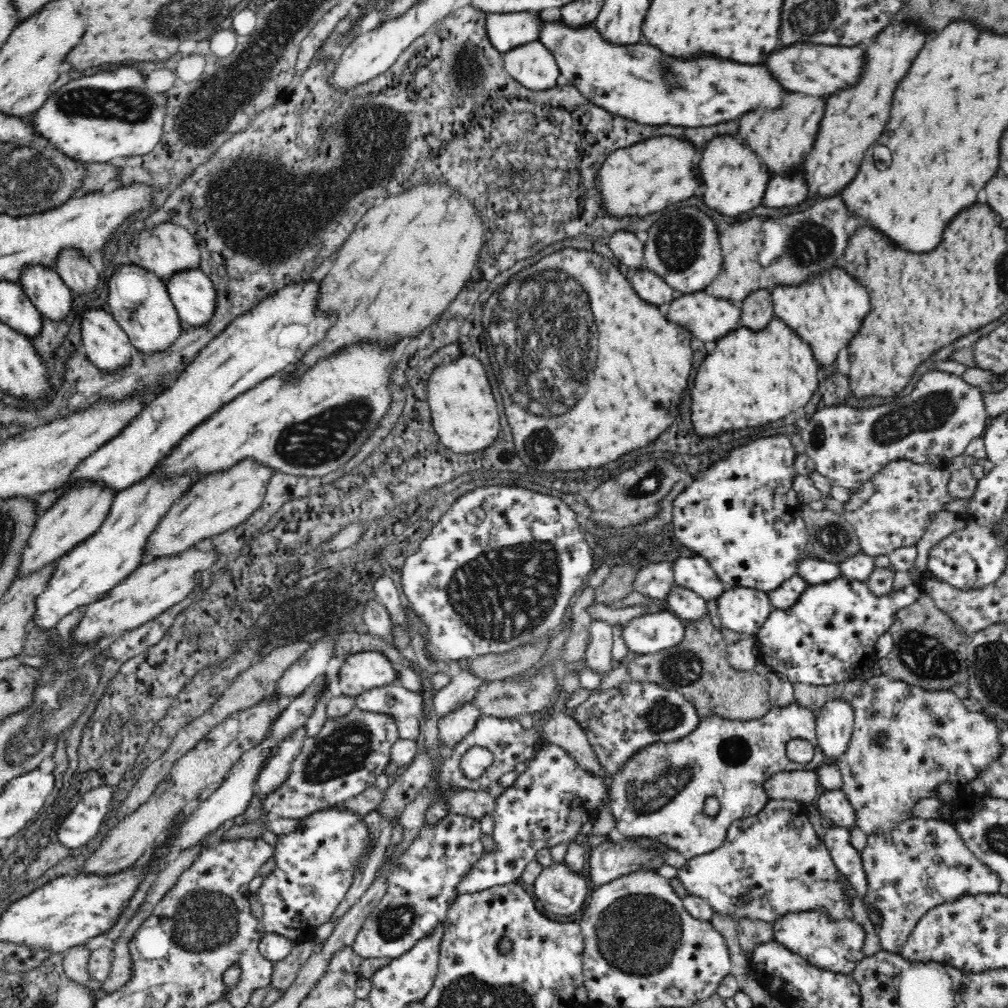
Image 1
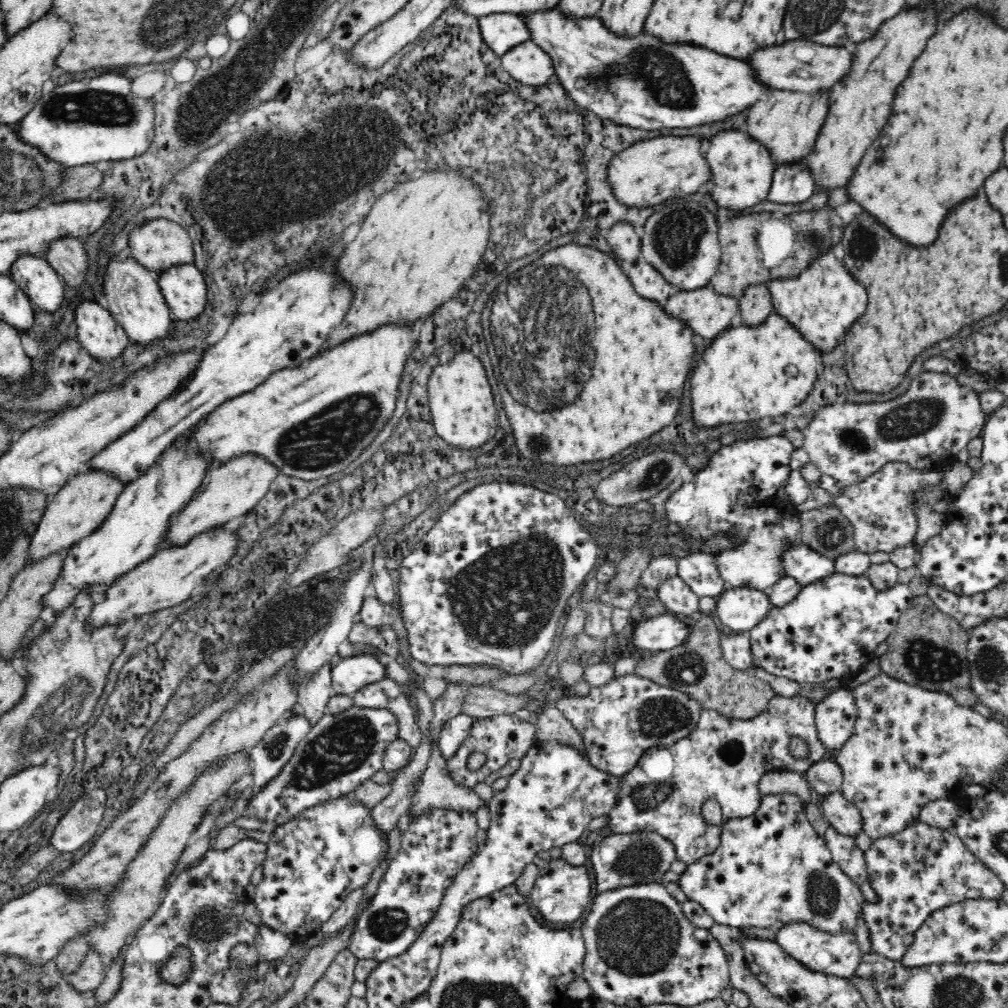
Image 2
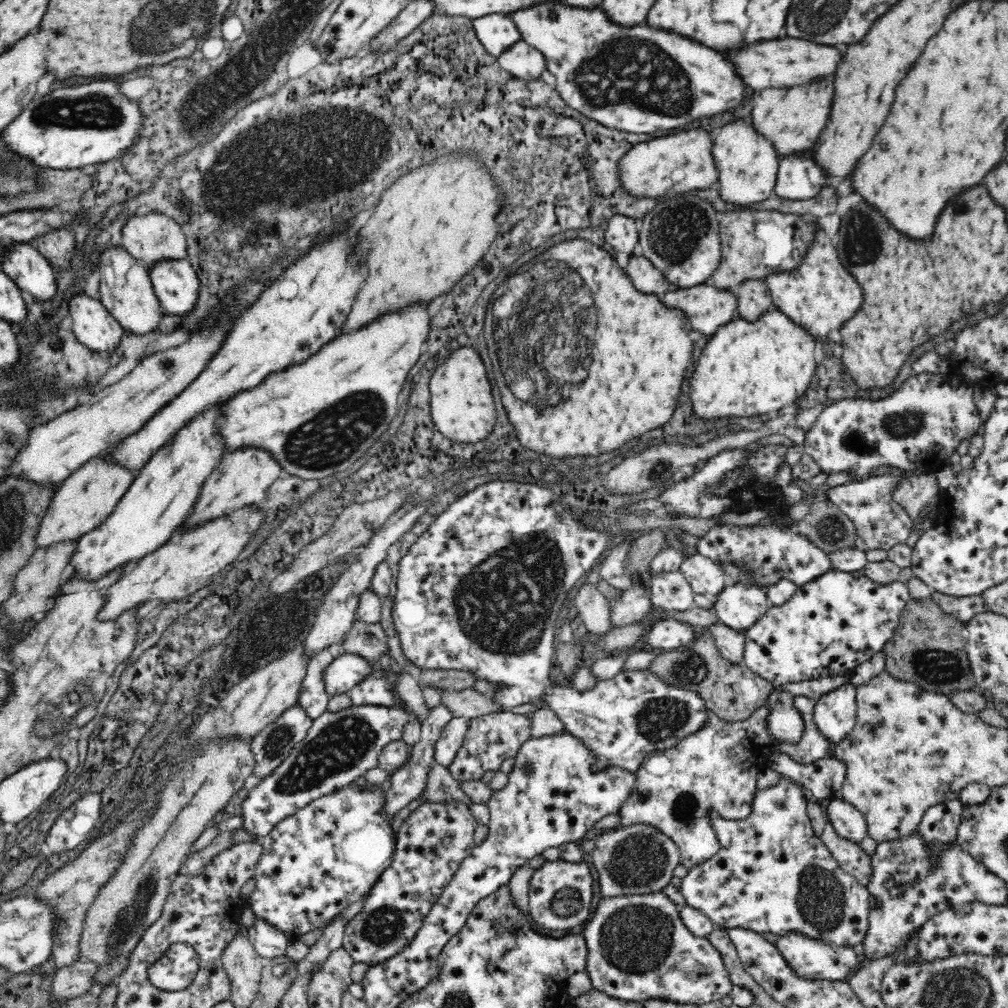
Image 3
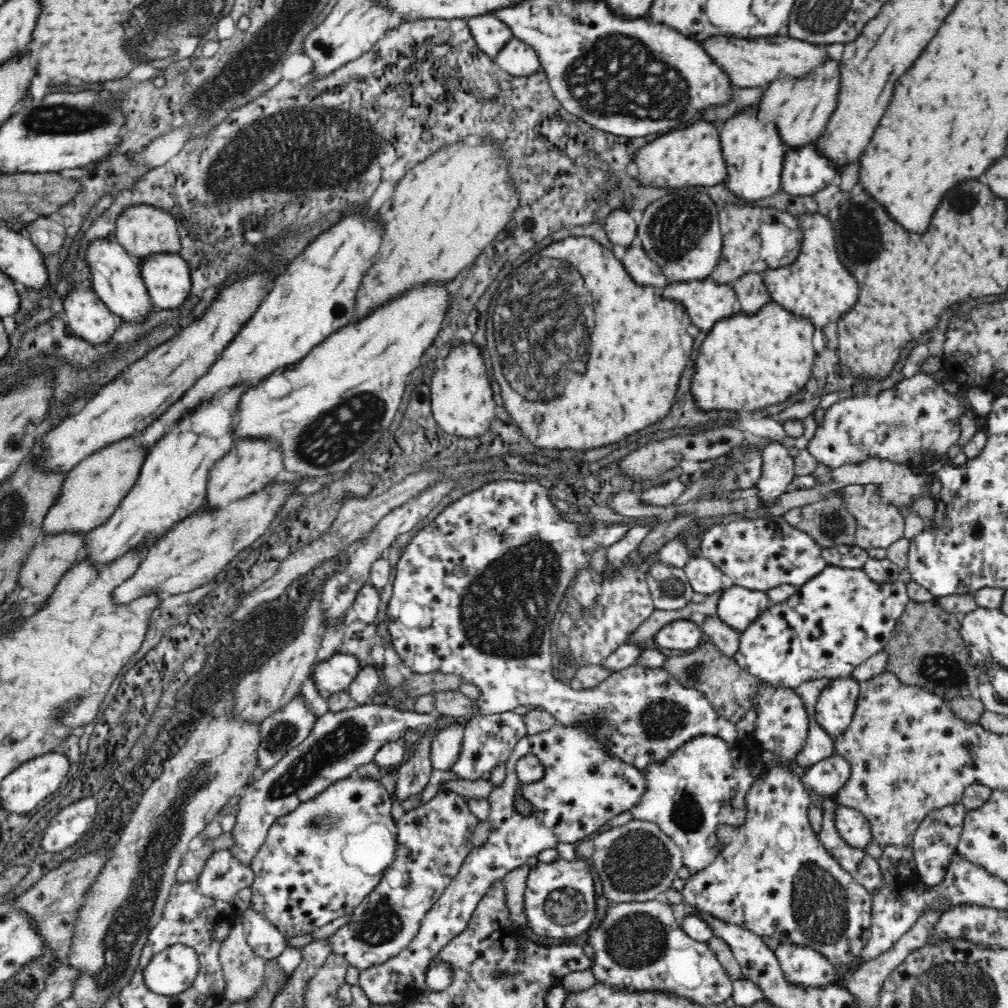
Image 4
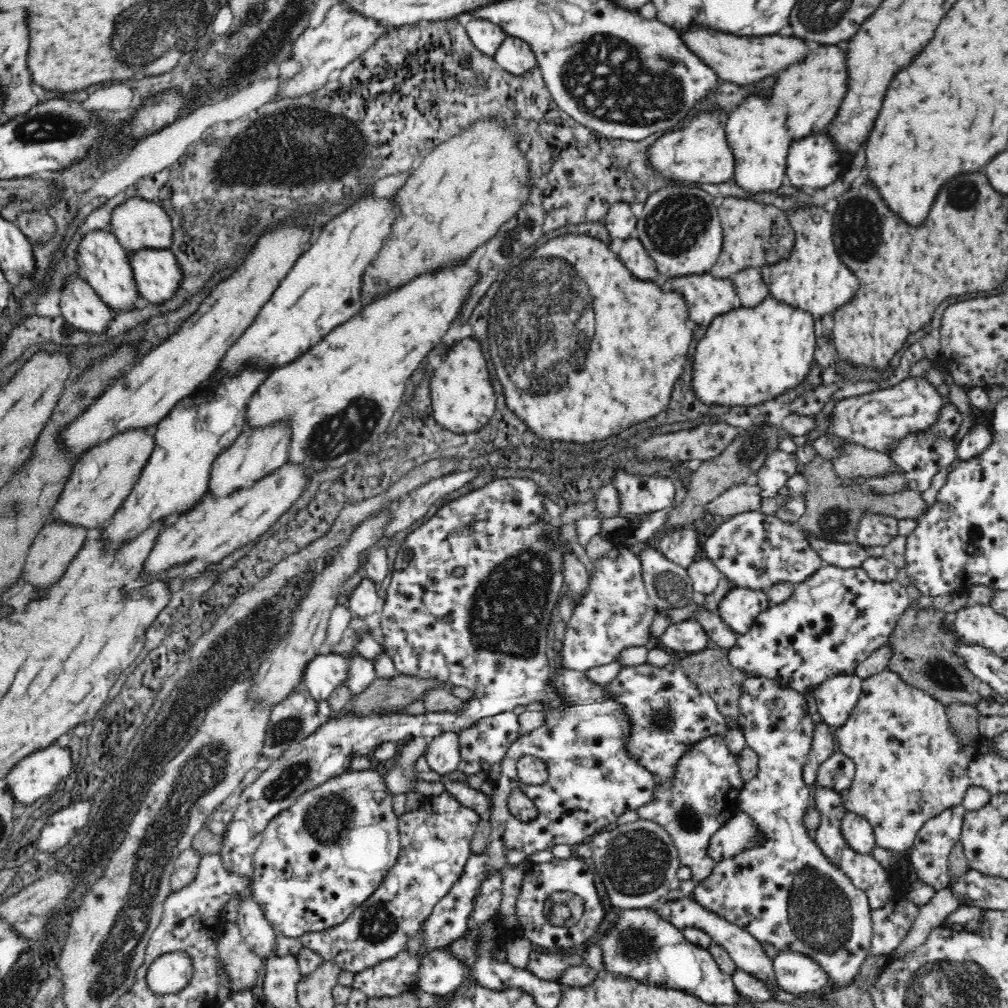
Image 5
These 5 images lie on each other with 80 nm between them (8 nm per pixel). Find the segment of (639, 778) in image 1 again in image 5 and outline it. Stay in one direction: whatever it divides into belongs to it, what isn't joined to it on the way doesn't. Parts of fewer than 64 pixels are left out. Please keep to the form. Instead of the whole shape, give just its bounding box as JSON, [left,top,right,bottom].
[637,722,836,885]

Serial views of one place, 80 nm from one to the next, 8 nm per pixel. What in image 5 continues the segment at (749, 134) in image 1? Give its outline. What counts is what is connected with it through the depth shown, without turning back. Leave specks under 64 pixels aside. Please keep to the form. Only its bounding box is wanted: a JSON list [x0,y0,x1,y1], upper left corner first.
[772,45,848,140]

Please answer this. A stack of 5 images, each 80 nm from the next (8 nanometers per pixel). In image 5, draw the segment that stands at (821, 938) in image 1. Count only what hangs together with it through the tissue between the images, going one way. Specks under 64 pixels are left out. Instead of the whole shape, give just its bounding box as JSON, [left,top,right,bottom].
[772,951,830,995]

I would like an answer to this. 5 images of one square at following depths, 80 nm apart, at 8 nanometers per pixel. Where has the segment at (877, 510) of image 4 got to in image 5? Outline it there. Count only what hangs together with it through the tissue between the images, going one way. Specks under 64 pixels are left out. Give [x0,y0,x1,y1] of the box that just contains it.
[856,513,898,546]

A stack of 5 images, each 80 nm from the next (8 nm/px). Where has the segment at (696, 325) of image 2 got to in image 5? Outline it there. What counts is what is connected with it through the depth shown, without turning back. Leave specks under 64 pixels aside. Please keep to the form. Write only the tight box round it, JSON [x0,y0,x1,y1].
[664,274,740,326]

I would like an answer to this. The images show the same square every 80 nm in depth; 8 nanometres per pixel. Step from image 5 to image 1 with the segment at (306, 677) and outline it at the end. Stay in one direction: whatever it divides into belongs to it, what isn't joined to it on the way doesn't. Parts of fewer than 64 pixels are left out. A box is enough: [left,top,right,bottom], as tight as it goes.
[337,652,400,697]

